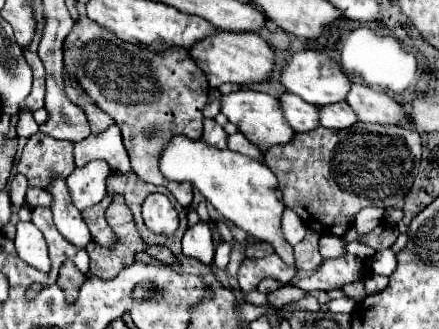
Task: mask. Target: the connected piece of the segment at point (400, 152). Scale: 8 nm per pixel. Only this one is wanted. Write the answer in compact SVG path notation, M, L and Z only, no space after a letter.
M356 123L354 127L342 131L318 127L310 133L298 133L292 143L272 147L264 157L264 163L278 177L286 205L298 213L304 225L316 233L330 233L334 231L334 227L348 229L354 223L356 213L364 207L388 209L394 205L402 205L402 199L406 197L418 175L420 157L422 141L414 129Z

